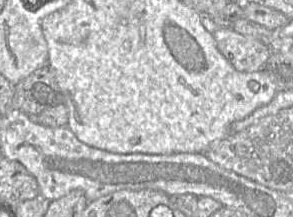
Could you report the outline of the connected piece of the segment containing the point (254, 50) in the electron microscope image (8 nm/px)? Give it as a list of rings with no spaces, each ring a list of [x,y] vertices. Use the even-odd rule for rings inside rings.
[[[218,28],[212,36],[219,52],[239,72],[261,70],[271,54],[269,47],[262,42],[231,28]]]

